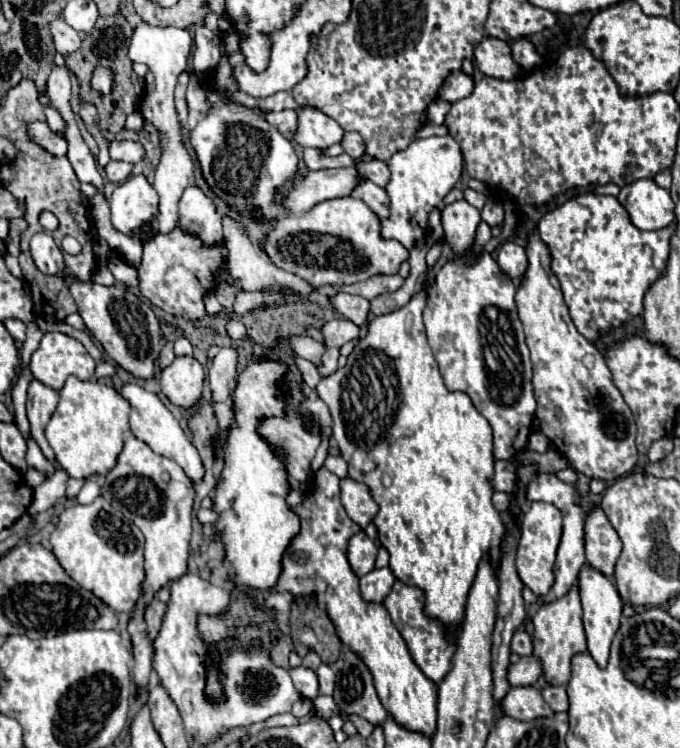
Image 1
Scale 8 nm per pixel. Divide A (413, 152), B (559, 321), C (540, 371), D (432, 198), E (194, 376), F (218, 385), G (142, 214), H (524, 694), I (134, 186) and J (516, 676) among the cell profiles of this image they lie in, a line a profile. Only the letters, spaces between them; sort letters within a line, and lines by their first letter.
A D
B C
E
F
G I
H
J

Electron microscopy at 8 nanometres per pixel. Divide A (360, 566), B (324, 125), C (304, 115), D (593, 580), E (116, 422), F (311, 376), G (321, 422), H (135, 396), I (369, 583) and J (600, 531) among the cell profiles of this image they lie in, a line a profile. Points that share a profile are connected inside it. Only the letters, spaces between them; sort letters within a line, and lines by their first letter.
A
B C
D
E
F
G
H
I
J

